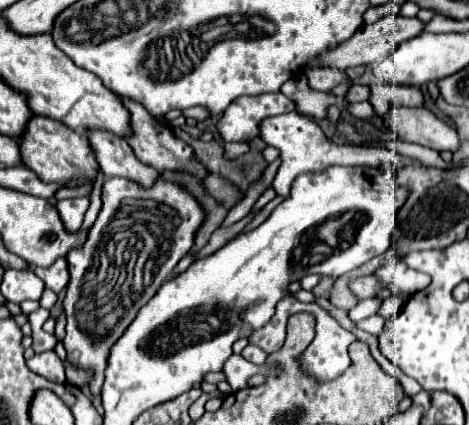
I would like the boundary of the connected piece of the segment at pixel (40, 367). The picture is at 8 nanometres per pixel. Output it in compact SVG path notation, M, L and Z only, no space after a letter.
M55 352L35 354L31 360L27 360L27 366L31 372L35 372L35 374L51 380L51 382L65 384L65 366Z

